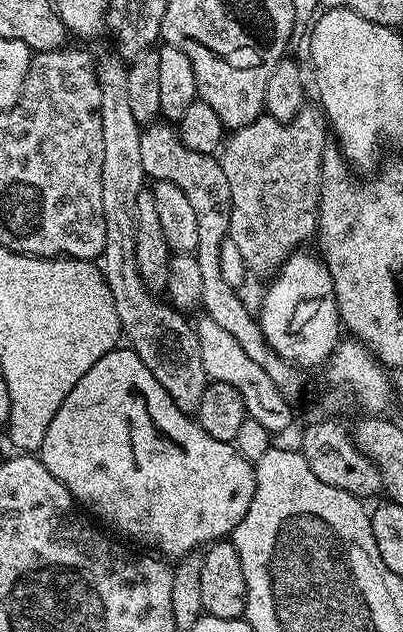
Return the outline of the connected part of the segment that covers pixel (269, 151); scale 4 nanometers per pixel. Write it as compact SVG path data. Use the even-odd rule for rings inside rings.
M306 105L301 108L296 117L291 121L284 123L275 117L267 114L261 114L258 119L251 121L251 125L243 125L238 131L232 132L226 138L220 152L219 158L223 165L223 173L227 176L227 181L231 185L231 221L229 222L229 234L227 236L231 241L235 241L235 245L239 245L239 253L243 253L243 261L246 268L250 272L253 271L257 275L269 275L273 277L280 272L281 267L289 260L292 255L304 245L308 239L312 240L317 234L317 210L319 209L319 201L321 200L321 162L323 161L323 149L327 145L325 139L325 131L327 135L327 121L323 116L320 106Z

